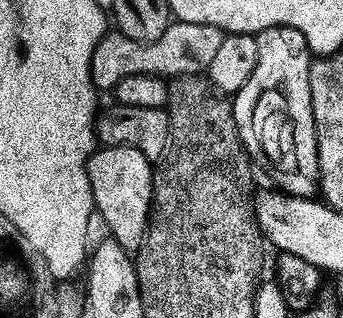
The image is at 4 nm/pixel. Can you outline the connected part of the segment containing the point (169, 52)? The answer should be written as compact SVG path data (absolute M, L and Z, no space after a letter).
M173 20L165 33L152 42L138 42L119 31L105 32L92 56L92 84L97 90L115 90L126 75L154 75L165 79L207 74L211 61L226 36L223 29Z

